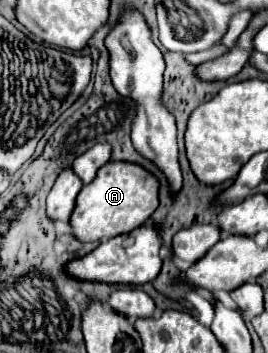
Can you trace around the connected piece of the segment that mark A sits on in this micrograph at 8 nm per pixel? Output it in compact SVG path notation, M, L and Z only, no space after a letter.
M107 161L95 181L85 185L77 197L71 229L79 241L103 241L121 233L131 233L143 225L159 207L159 179L139 163Z

